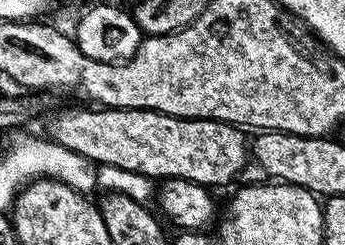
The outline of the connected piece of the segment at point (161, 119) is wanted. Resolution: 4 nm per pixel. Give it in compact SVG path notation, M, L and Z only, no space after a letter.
M87 108L91 109L63 109L60 113L53 114L47 121L46 136L61 147L69 147L69 151L77 151L77 155L85 155L96 166L117 167L152 179L189 179L208 187L227 185L247 169L248 134L240 126L224 121L174 117L144 109Z

